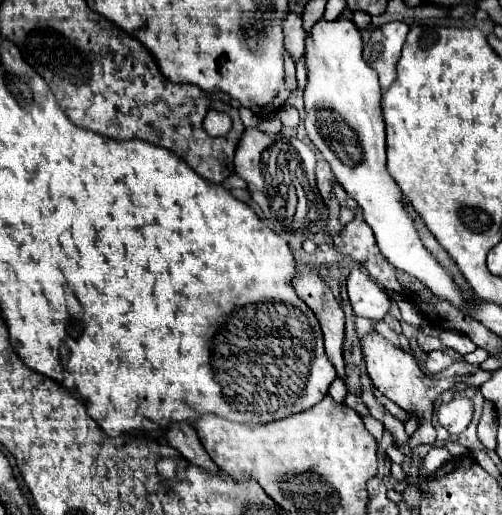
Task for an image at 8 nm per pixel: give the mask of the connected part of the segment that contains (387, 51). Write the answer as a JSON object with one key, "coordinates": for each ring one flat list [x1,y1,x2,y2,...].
{"coordinates":[[403,22,383,24,377,30,373,30,371,40,363,50,363,58,373,70,377,70,383,90,387,90,397,78,395,66,401,56,401,46,405,42,407,32,409,28]]}

